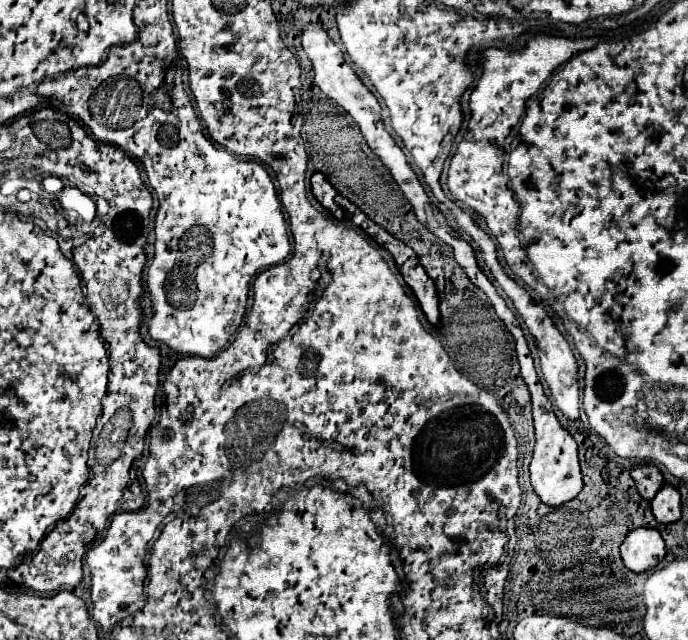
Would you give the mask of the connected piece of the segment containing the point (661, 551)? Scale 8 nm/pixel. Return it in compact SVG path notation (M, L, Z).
M635 528L621 544L621 558L631 572L647 572L665 560L665 542L655 528Z

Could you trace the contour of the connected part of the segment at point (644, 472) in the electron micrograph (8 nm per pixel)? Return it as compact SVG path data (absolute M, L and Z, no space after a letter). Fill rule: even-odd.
M637 466L631 470L631 478L635 480L637 490L645 500L653 500L661 486L665 486L665 480L655 466Z

